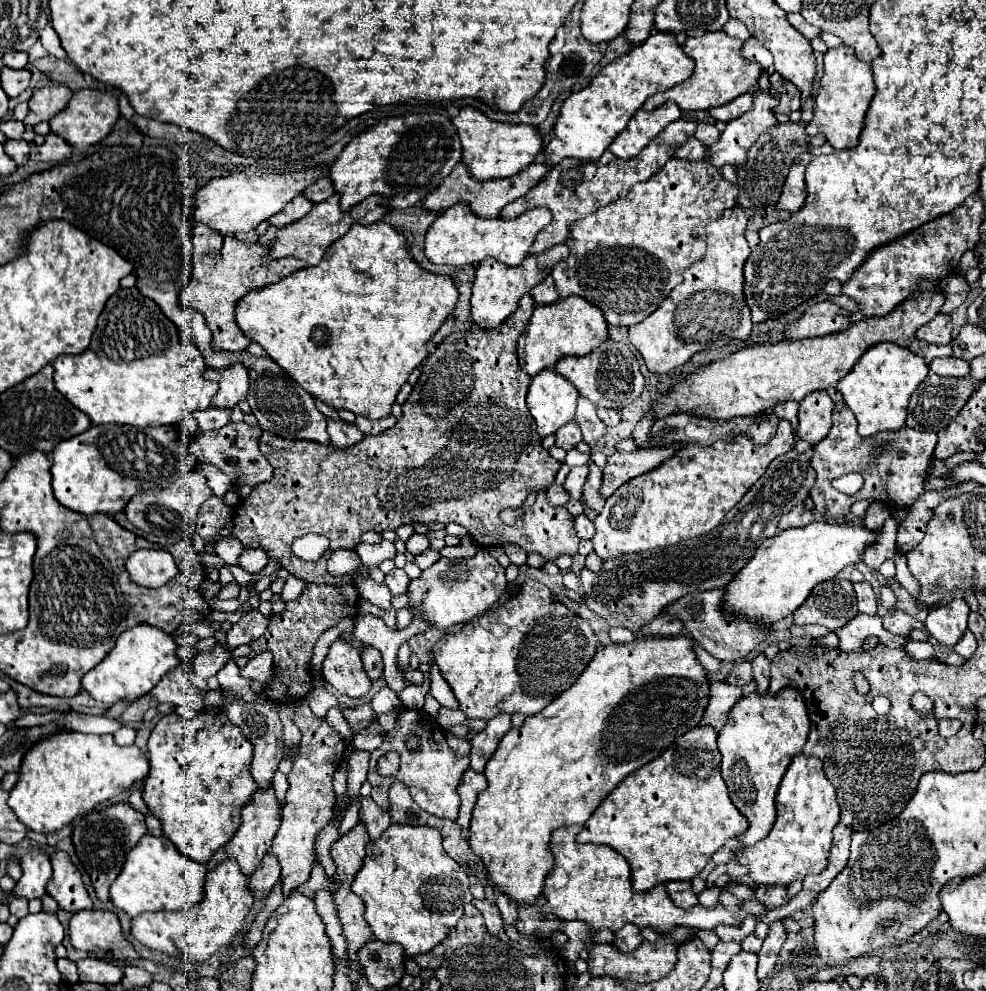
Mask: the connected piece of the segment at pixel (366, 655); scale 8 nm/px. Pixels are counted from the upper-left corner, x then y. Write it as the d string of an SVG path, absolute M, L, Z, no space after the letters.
M367 646L367 648L363 650L361 658L363 658L365 672L369 674L369 678L371 678L371 680L375 680L375 678L381 678L381 676L383 676L383 656L381 656L381 652L379 652L377 648Z

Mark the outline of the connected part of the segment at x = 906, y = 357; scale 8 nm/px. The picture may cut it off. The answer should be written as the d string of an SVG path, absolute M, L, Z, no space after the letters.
M883 342L871 346L835 388L843 394L845 404L855 414L859 422L859 434L871 436L883 430L897 430L905 424L909 398L927 378L927 372L927 362L923 362L923 358L917 354L911 354L909 348L897 346L893 342Z

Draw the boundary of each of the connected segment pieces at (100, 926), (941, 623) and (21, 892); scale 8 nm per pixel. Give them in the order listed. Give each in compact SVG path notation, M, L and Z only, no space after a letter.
M79 910L69 922L69 938L77 950L97 956L113 954L117 962L139 960L137 950L125 938L121 922L111 910Z
M953 600L947 606L933 608L927 616L927 632L943 646L955 646L967 630L969 606L965 600Z
M27 848L21 858L23 876L11 894L25 898L41 898L45 894L45 884L51 878L51 858L41 848Z

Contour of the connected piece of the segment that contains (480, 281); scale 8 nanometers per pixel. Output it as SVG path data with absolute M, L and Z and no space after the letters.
M555 244L547 248L543 254L529 254L519 266L503 266L503 262L495 262L493 258L485 258L475 272L473 296L471 296L471 318L479 328L497 328L511 312L515 312L519 300L543 278L551 274L551 268L569 256L567 244Z

